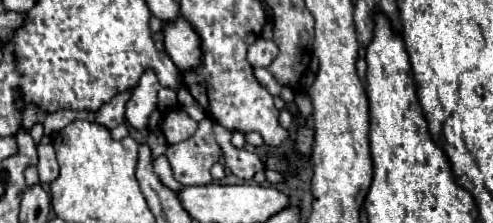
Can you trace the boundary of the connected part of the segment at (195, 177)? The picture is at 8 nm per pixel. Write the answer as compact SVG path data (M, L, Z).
M203 118L197 132L179 144L171 144L165 156L177 182L185 186L211 184L213 178L209 170L221 158L221 148L215 142L211 120Z

